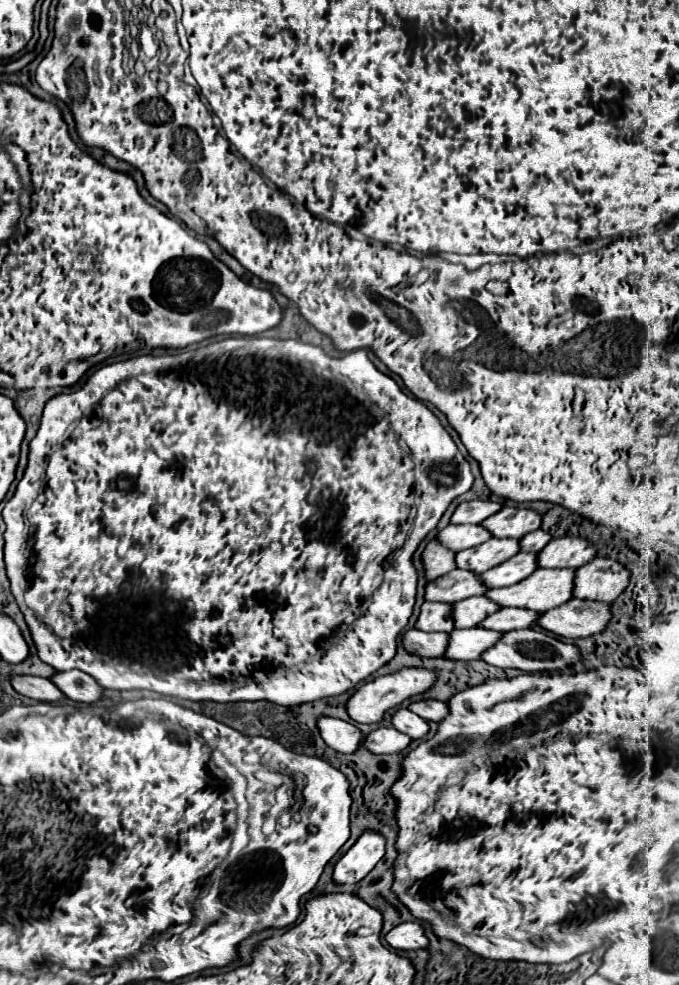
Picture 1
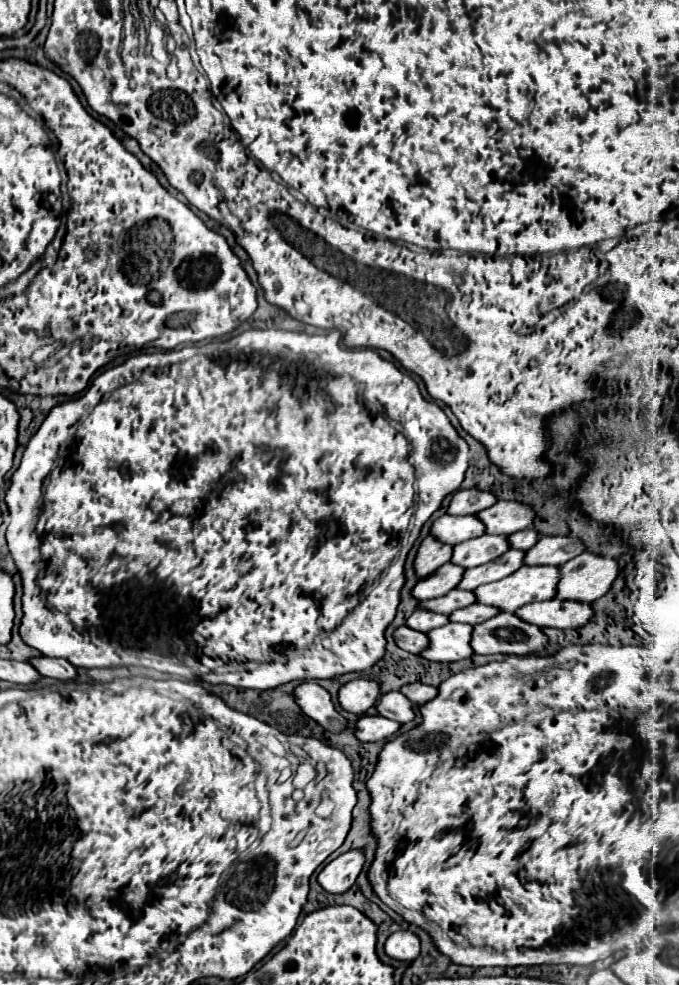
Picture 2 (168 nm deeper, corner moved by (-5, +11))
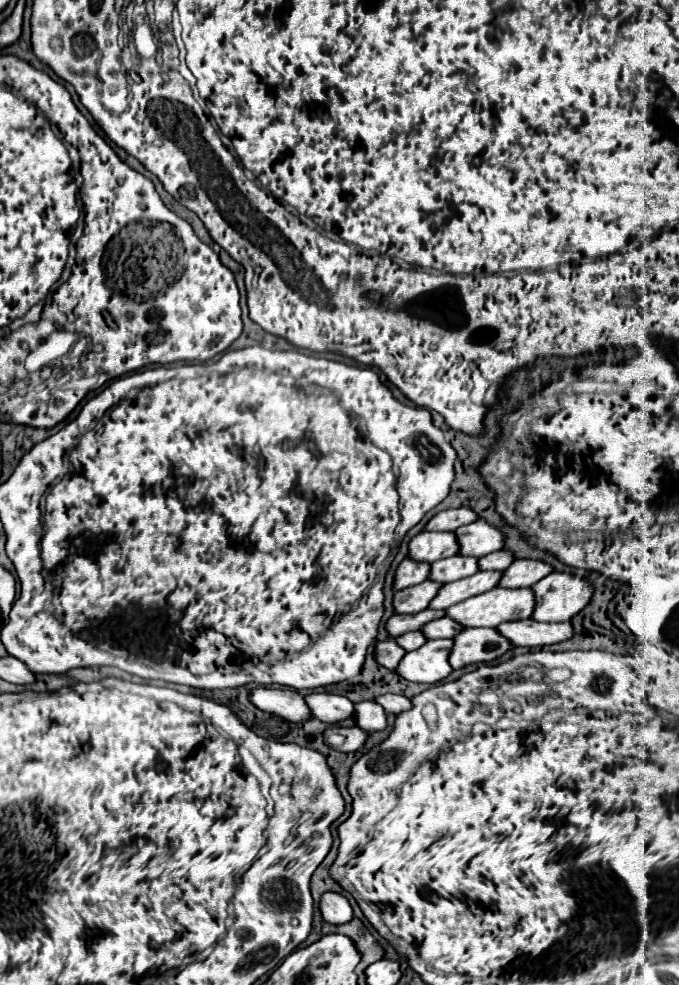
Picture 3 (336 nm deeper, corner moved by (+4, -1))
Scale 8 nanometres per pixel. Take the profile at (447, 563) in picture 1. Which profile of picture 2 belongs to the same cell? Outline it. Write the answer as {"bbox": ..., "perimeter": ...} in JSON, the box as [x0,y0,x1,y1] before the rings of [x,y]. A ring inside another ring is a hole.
{"bbox":[414,536,452,578],"perimeter":[[[426,536],[420,544],[414,568],[418,578],[426,578],[430,576],[434,570],[438,570],[442,564],[450,562],[452,558],[452,546],[444,544],[440,540],[436,540],[434,536]]]}

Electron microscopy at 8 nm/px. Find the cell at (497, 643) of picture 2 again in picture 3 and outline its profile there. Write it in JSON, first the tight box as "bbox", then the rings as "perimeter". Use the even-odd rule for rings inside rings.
{"bbox":[449,628,513,668],"perimeter":[[[465,628],[453,638],[453,642],[449,656],[449,664],[453,668],[491,662],[513,648],[495,628]]]}

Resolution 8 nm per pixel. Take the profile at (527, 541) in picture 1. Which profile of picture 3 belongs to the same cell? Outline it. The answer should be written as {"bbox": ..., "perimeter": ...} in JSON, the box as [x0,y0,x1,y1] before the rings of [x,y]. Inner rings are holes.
{"bbox":[479,550,515,572],"perimeter":[[[499,550],[499,552],[491,552],[483,558],[479,558],[479,570],[499,570],[503,572],[515,558],[511,556],[511,552]]]}

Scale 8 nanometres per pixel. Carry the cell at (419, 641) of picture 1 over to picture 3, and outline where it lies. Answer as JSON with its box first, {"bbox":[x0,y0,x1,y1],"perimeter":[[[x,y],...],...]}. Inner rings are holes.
{"bbox":[375,638,405,670],"perimeter":[[[389,638],[389,640],[383,640],[383,642],[375,642],[375,662],[387,670],[395,670],[399,660],[405,656],[405,650],[399,648],[399,644]]]}

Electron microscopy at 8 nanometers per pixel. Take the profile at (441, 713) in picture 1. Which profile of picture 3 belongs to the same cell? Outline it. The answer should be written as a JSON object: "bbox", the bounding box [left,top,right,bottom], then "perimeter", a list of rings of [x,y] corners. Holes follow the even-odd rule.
{"bbox":[375,694,411,714],"perimeter":[[[383,694],[383,696],[375,698],[375,702],[377,702],[379,706],[383,706],[383,710],[389,712],[389,714],[399,714],[399,712],[411,708],[409,698],[399,696],[399,694]]]}

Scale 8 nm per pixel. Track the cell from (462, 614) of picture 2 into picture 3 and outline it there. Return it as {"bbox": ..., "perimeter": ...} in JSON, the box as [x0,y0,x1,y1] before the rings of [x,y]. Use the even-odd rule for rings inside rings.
{"bbox":[421,616,463,640],"perimeter":[[[443,616],[439,620],[431,620],[431,624],[425,624],[421,628],[421,632],[429,638],[429,640],[435,640],[435,638],[453,638],[457,632],[461,632],[463,626],[459,626],[455,620]]]}

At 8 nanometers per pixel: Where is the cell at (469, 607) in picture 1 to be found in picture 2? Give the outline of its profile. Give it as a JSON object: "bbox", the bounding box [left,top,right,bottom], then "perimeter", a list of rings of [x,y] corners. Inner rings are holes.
{"bbox":[420,588,476,614],"perimeter":[[[454,588],[452,592],[448,592],[448,594],[442,596],[442,598],[420,602],[420,606],[422,606],[422,608],[428,608],[428,610],[432,610],[432,612],[440,612],[440,614],[452,614],[454,610],[466,608],[466,606],[470,606],[472,602],[476,602],[474,592]]]}

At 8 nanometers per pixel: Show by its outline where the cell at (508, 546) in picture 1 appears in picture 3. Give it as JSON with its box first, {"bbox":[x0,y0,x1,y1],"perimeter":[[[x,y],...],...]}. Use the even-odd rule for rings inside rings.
{"bbox":[429,554,479,584],"perimeter":[[[457,554],[457,556],[451,556],[451,558],[445,558],[445,560],[439,560],[439,562],[431,564],[429,580],[435,580],[439,584],[447,584],[447,582],[467,578],[467,576],[475,574],[477,570],[479,570],[477,558]]]}

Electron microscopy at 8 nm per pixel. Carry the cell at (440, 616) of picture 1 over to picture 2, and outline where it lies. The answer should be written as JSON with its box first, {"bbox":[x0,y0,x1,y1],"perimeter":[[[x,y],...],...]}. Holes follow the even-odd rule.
{"bbox":[406,608,450,632],"perimeter":[[[418,608],[408,620],[406,626],[418,630],[418,632],[430,632],[432,628],[440,628],[444,624],[448,624],[450,618],[446,614],[438,614],[438,612],[428,612],[424,608]]]}

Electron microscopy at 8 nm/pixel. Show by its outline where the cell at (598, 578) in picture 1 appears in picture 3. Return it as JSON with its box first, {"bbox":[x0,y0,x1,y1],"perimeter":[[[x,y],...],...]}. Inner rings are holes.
{"bbox":[531,572,593,622],"perimeter":[[[551,572],[531,588],[537,602],[531,618],[539,622],[569,622],[589,604],[593,594],[587,580],[563,572]]]}

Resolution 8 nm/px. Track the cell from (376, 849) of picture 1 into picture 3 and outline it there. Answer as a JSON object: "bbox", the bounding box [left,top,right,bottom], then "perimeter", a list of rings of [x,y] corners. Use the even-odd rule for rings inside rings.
{"bbox":[319,892,353,926],"perimeter":[[[337,892],[323,894],[321,902],[319,902],[319,908],[321,908],[323,920],[327,924],[341,926],[341,924],[347,924],[347,922],[353,920],[353,908],[351,908],[351,904],[347,902],[345,896],[341,896]]]}

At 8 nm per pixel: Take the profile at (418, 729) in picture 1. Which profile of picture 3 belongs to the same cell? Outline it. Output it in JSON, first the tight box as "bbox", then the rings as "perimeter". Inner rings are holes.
{"bbox":[353,700,387,732],"perimeter":[[[373,700],[371,702],[359,702],[359,704],[355,704],[353,720],[365,732],[383,730],[387,726],[387,714],[385,714],[385,710],[377,702],[373,702]]]}

